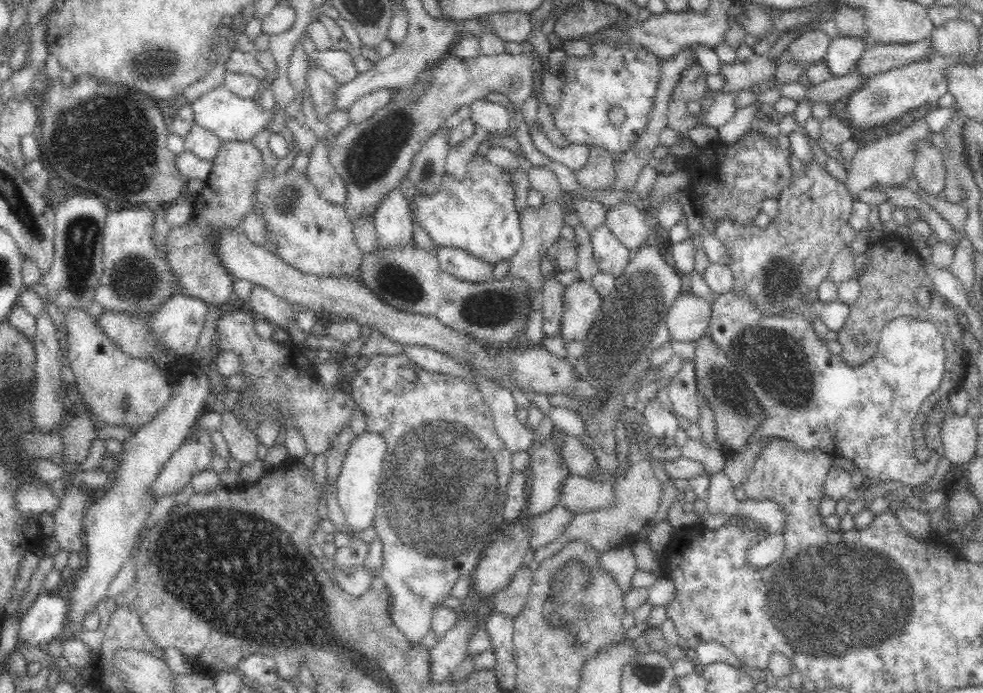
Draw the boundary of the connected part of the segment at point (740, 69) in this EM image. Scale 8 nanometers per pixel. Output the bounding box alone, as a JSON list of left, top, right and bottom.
[721,54,777,92]

